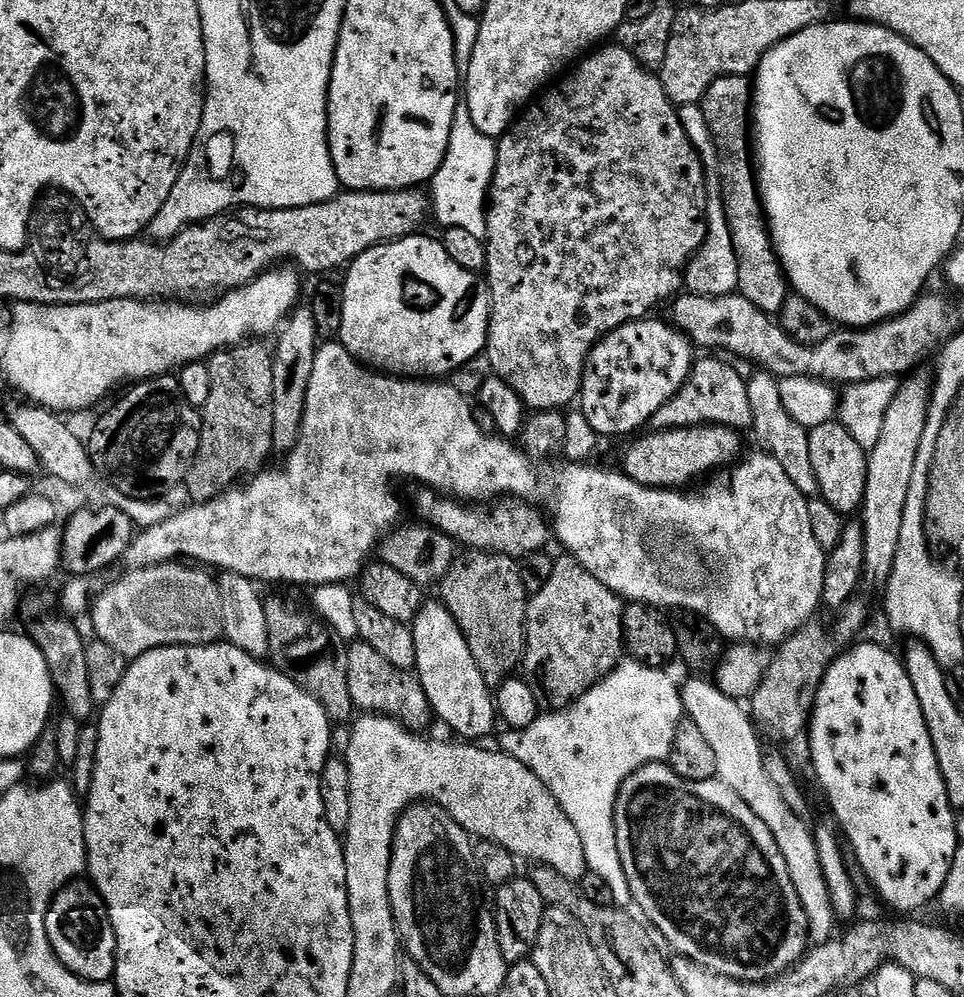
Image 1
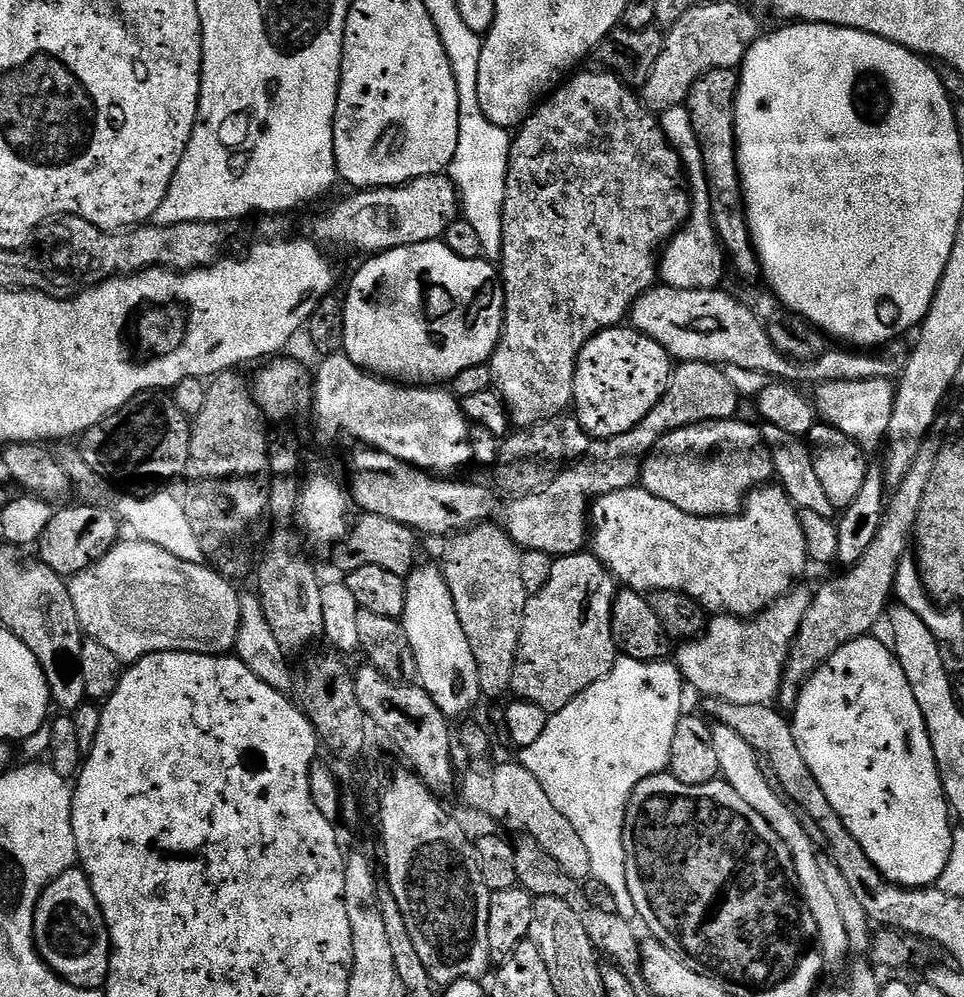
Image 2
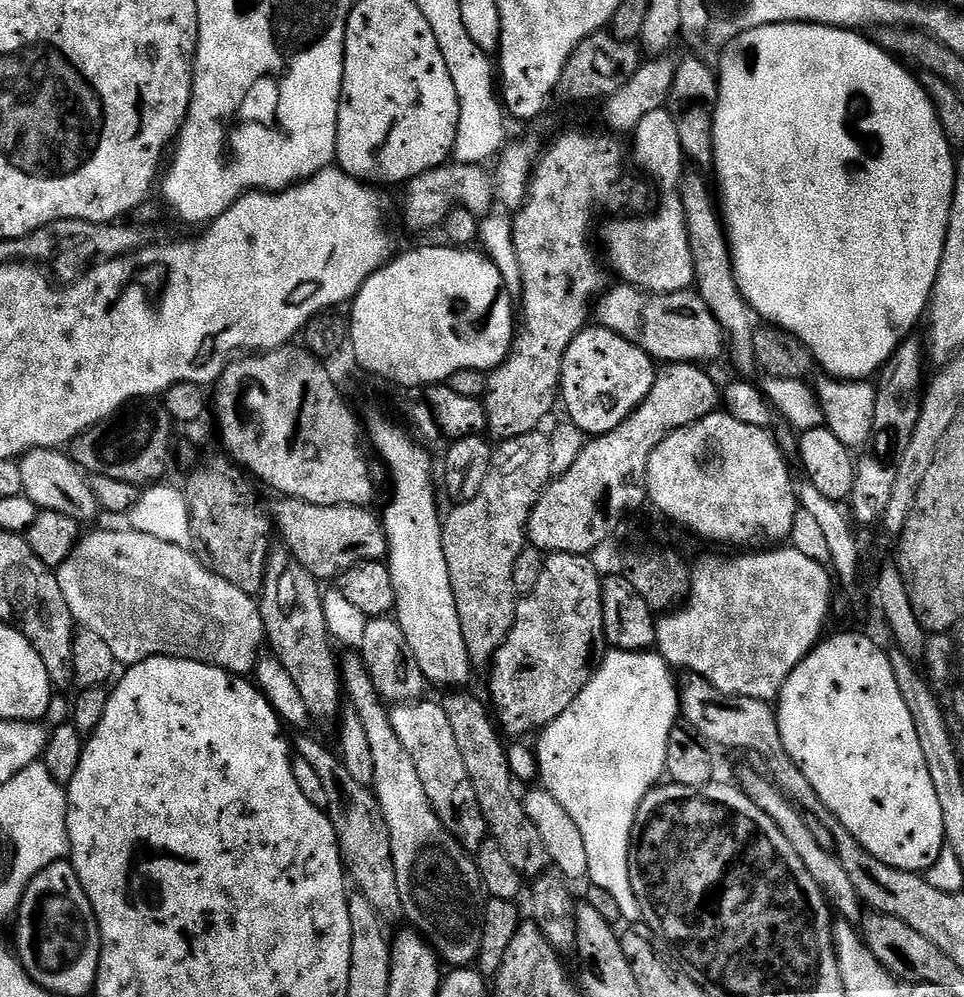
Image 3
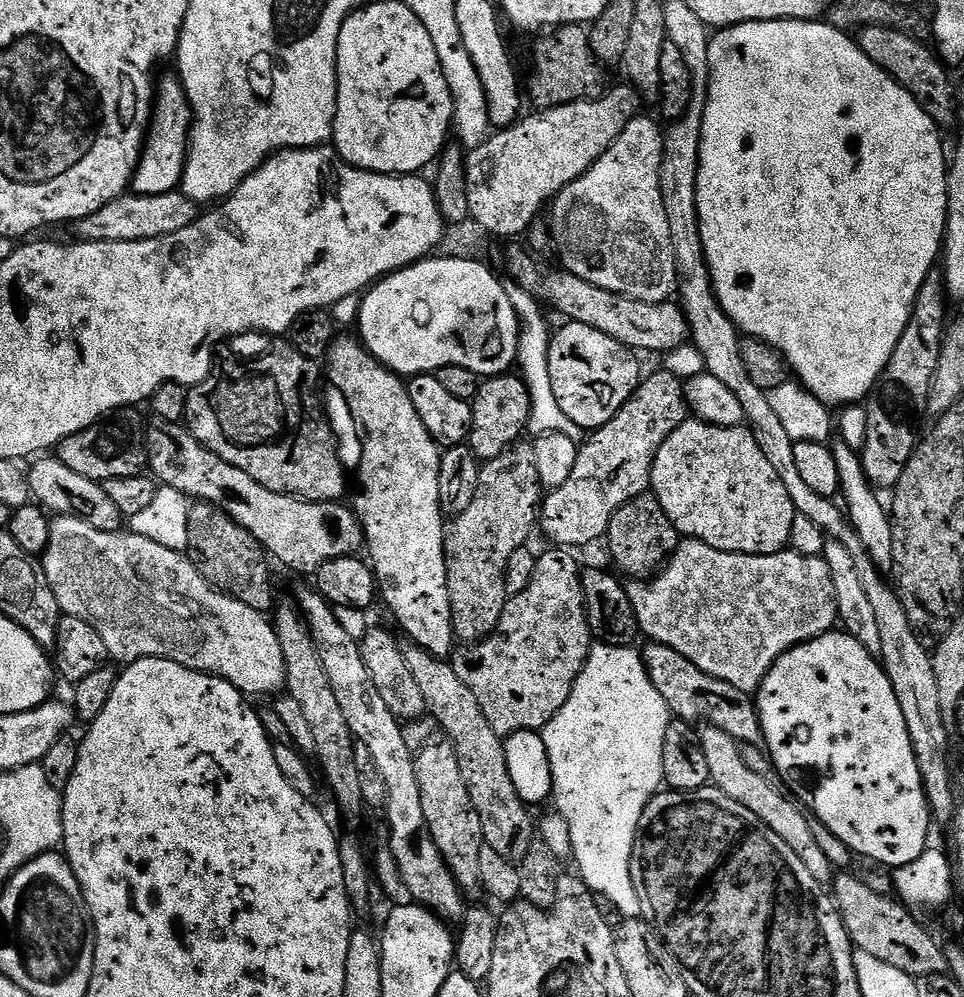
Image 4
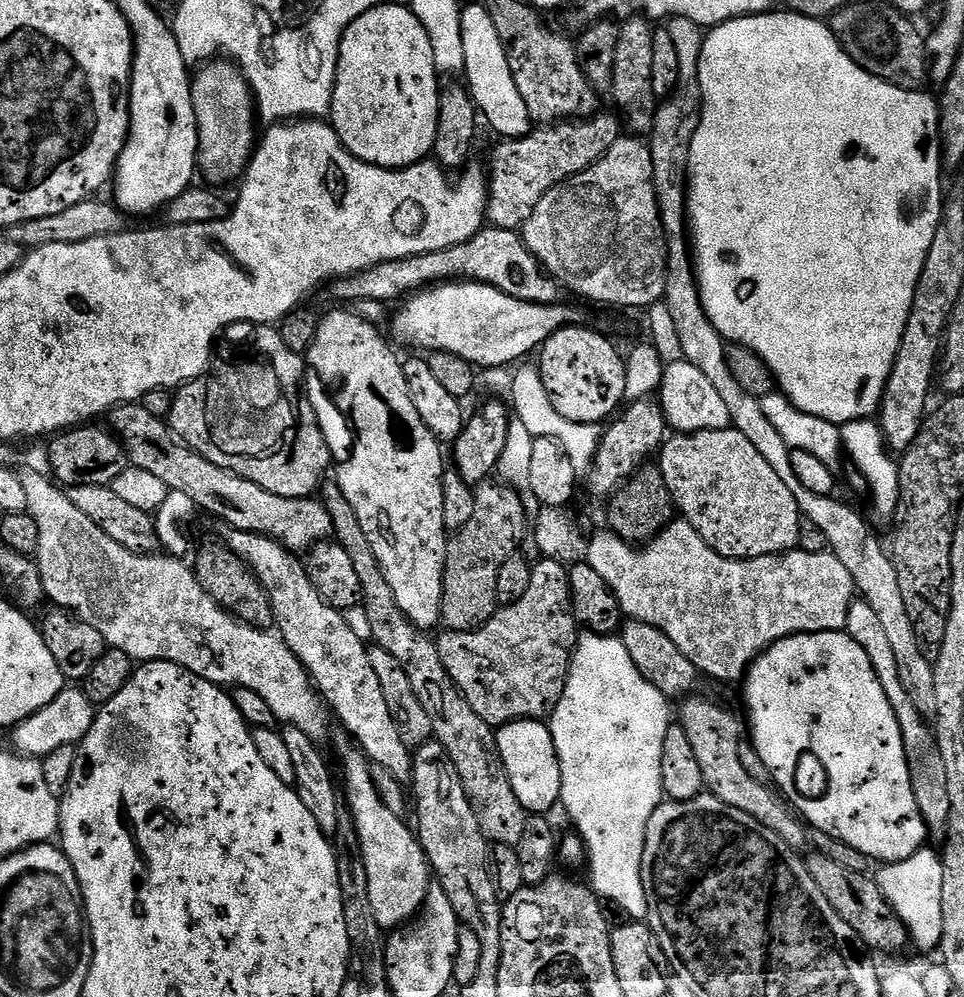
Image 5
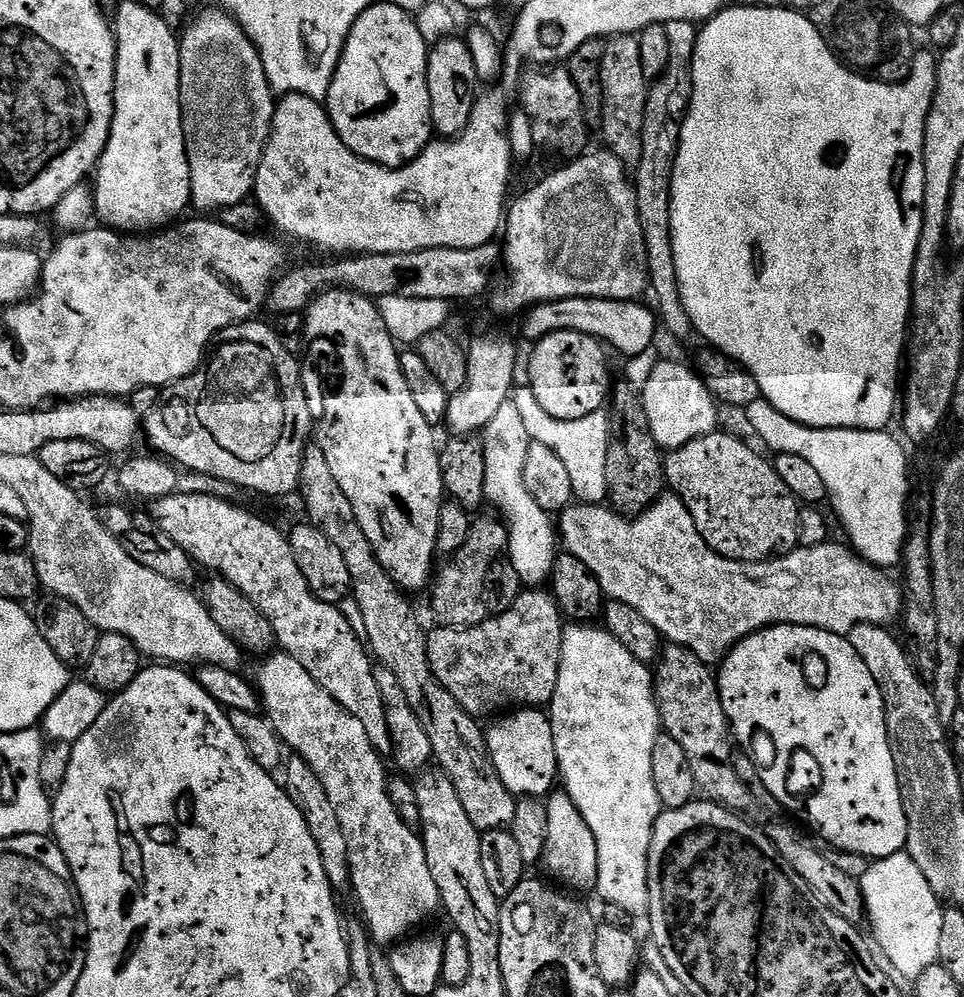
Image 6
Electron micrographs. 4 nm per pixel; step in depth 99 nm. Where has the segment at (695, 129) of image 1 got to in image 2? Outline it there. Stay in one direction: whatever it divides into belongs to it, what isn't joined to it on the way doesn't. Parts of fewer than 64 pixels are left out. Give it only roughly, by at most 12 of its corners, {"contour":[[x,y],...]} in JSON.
{"contour":[[684,104],[659,113],[694,193],[664,245],[658,276],[678,290],[719,289],[726,257],[712,221],[702,146]]}

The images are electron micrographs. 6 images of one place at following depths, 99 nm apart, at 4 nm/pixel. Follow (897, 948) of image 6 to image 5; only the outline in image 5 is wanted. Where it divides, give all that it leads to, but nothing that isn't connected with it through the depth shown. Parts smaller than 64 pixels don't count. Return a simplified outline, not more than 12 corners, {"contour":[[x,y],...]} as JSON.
{"contour":[[937,849],[881,867],[886,902],[922,951],[942,938]]}

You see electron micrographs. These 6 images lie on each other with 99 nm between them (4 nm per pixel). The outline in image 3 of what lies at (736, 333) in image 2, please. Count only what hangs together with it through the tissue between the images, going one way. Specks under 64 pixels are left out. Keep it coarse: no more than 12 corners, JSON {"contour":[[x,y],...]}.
{"contour":[[617,283],[594,320],[657,362],[726,352],[699,294]]}

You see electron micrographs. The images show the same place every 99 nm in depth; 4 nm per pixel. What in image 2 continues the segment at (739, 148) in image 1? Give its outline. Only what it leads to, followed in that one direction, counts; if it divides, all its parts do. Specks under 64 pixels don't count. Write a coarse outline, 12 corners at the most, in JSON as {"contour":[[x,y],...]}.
{"contour":[[710,70],[686,101],[716,239],[760,280],[736,161],[740,73]]}

